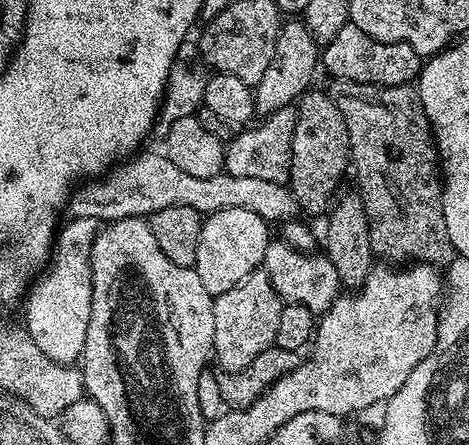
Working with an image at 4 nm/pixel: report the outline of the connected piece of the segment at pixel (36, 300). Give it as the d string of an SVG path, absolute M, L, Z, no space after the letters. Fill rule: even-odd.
M69 218L66 221L66 224L64 221L60 225L53 241L47 267L40 273L41 281L32 285L24 301L23 327L35 346L39 346L43 354L47 354L47 358L73 366L80 361L87 326L91 322L91 246L103 224L95 218Z

